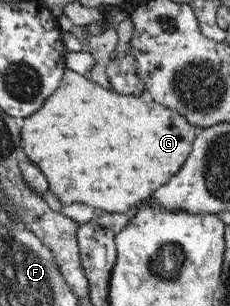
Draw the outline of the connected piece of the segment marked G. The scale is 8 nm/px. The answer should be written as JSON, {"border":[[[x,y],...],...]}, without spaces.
{"border":[[[66,68],[60,85],[54,90],[54,93],[46,99],[44,105],[42,105],[33,116],[27,117],[26,121],[24,121],[22,147],[24,147],[26,157],[28,157],[30,161],[34,161],[34,163],[42,169],[42,173],[46,173],[48,183],[50,183],[50,189],[52,189],[52,193],[54,193],[60,201],[85,203],[93,208],[98,207],[98,209],[103,209],[104,212],[126,213],[132,205],[136,205],[138,201],[150,197],[150,193],[156,191],[158,186],[164,185],[171,177],[174,177],[179,172],[179,169],[182,169],[184,162],[192,153],[195,134],[197,134],[197,130],[194,129],[194,126],[192,126],[184,116],[178,114],[176,110],[170,110],[146,95],[124,95],[114,90],[110,91],[90,80],[88,75],[82,75]]]}

